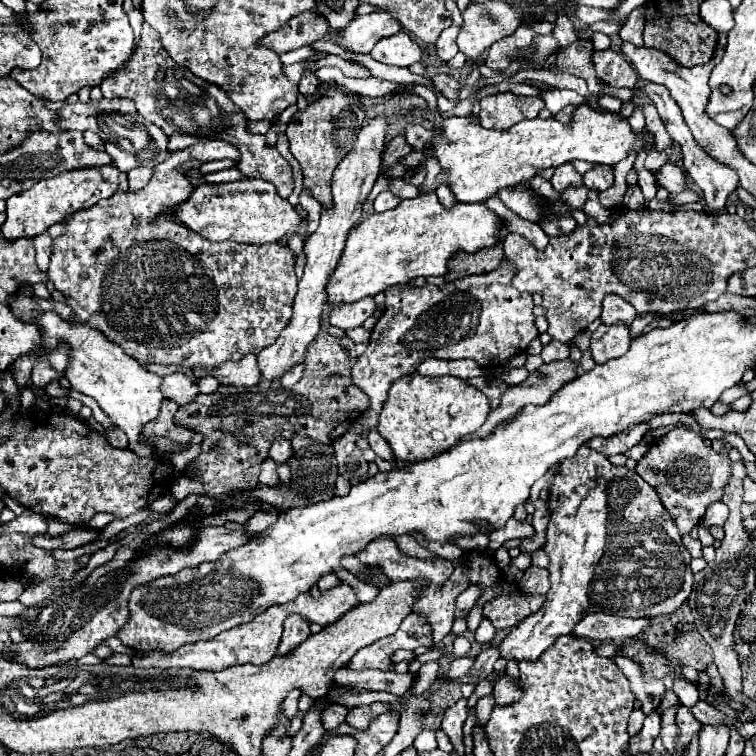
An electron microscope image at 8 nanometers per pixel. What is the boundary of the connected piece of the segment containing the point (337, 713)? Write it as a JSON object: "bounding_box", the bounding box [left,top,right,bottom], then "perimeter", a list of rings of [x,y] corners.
{"bounding_box":[321,704,351,732],"perimeter":[[[331,704],[331,706],[327,706],[325,712],[323,712],[323,716],[321,716],[325,730],[329,732],[329,730],[335,730],[339,724],[343,724],[345,718],[347,718],[347,714],[349,714],[349,710],[351,708],[347,708],[343,704]]]}

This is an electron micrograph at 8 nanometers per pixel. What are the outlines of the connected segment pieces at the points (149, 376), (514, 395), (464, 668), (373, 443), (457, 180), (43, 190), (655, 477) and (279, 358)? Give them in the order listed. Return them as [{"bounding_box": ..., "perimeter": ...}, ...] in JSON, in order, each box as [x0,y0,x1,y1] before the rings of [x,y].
[{"bounding_box":[13,312,165,448],"perimeter":[[[43,312],[41,316],[35,316],[35,324],[41,332],[41,346],[39,350],[35,352],[29,352],[29,354],[23,354],[21,358],[17,358],[17,362],[13,362],[13,372],[17,372],[17,384],[25,384],[29,382],[29,372],[33,370],[33,366],[41,360],[41,358],[47,358],[49,352],[53,352],[57,346],[65,344],[69,348],[69,366],[65,370],[65,378],[69,380],[71,388],[77,390],[77,392],[83,392],[87,396],[91,396],[99,408],[117,424],[119,430],[123,430],[129,438],[129,444],[131,448],[137,444],[139,440],[139,434],[141,434],[141,426],[151,422],[157,414],[159,414],[159,408],[161,408],[161,402],[165,400],[165,396],[161,394],[159,386],[161,386],[161,378],[153,372],[149,372],[143,364],[139,364],[137,360],[133,360],[131,356],[127,356],[117,344],[113,344],[109,338],[101,336],[101,332],[97,332],[95,328],[89,328],[89,324],[81,324],[77,320],[63,320],[59,314],[55,312]]]},{"bounding_box":[467,358,581,438],"perimeter":[[[569,358],[543,364],[541,368],[531,372],[523,384],[509,386],[509,390],[501,396],[499,408],[489,414],[483,428],[479,428],[473,436],[467,436],[467,438],[489,436],[503,420],[513,418],[517,408],[525,404],[545,404],[557,388],[561,388],[565,382],[579,376],[579,372],[581,372],[581,366]]]},{"bounding_box":[447,656,475,678],"perimeter":[[[463,656],[463,658],[453,658],[451,668],[447,672],[447,676],[451,678],[463,678],[475,664],[475,656]]]},{"bounding_box":[367,430,393,462],"perimeter":[[[377,430],[369,432],[369,434],[367,434],[367,440],[369,440],[371,450],[373,450],[379,458],[383,458],[383,460],[387,460],[387,462],[391,462],[391,460],[393,460],[393,454],[389,452],[391,448],[387,448],[385,438],[383,438],[383,436],[379,436],[379,432],[377,432]]]},{"bounding_box":[405,104,653,202],"perimeter":[[[589,104],[575,108],[569,122],[559,122],[555,116],[541,120],[521,120],[509,130],[487,130],[479,124],[471,124],[463,116],[451,116],[441,124],[443,138],[437,138],[431,130],[425,130],[419,124],[407,124],[405,138],[415,150],[423,150],[425,142],[433,138],[435,156],[441,162],[441,168],[449,170],[447,184],[451,186],[459,202],[479,202],[493,196],[499,188],[515,186],[531,176],[539,168],[561,166],[569,160],[585,160],[593,164],[615,166],[629,154],[653,152],[653,132],[641,130],[633,132],[627,118],[621,118],[613,112],[599,112]]]},{"bounding_box":[1,164,127,240],"perimeter":[[[105,164],[105,168],[79,168],[77,172],[61,172],[61,176],[55,176],[53,180],[41,180],[41,182],[33,184],[29,190],[11,196],[7,200],[7,220],[1,226],[1,232],[7,240],[21,238],[21,236],[25,236],[25,238],[37,236],[37,234],[45,232],[51,224],[61,222],[67,214],[71,214],[75,210],[81,210],[81,208],[95,206],[101,198],[111,198],[115,190],[127,190],[127,174],[117,170],[115,164]]]},{"bounding_box":[637,426,731,534],"perimeter":[[[677,426],[667,436],[655,440],[649,452],[637,464],[639,476],[649,482],[671,518],[675,520],[681,534],[689,534],[693,526],[699,524],[707,506],[719,502],[723,496],[723,488],[731,476],[731,460],[725,454],[715,452],[711,446],[703,442],[699,432],[689,430],[685,426]]]},{"bounding_box":[257,114,389,380],"perimeter":[[[377,114],[375,118],[371,118],[359,132],[355,146],[351,148],[351,152],[339,162],[335,174],[333,174],[333,182],[331,182],[331,190],[335,194],[335,202],[331,208],[321,210],[321,222],[319,228],[313,236],[309,236],[305,240],[305,272],[303,278],[299,280],[299,292],[293,300],[293,314],[289,318],[289,324],[281,330],[281,336],[277,338],[277,342],[265,350],[261,350],[257,354],[259,360],[259,370],[261,370],[261,380],[273,380],[273,378],[281,378],[285,370],[289,370],[295,364],[303,362],[303,352],[307,348],[307,344],[319,334],[321,330],[321,314],[323,308],[327,310],[325,304],[325,280],[329,280],[329,272],[333,272],[333,268],[337,266],[337,260],[341,258],[341,252],[345,248],[345,240],[347,234],[353,226],[359,224],[361,220],[361,208],[365,198],[369,196],[377,176],[381,174],[381,152],[385,148],[385,136],[387,136],[387,128],[389,128],[389,118],[385,114]]]}]

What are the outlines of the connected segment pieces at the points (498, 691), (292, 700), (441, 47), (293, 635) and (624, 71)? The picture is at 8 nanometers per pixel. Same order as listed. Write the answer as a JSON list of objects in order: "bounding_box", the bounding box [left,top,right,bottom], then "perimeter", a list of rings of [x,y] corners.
[{"bounding_box":[491,676,521,706],"perimeter":[[[501,676],[495,682],[491,696],[495,698],[495,706],[513,704],[513,700],[521,698],[521,684],[519,684],[519,680],[511,680],[509,676]]]},{"bounding_box":[283,689,302,721],"perimeter":[[[299,689],[292,690],[283,702],[285,716],[291,721],[298,713],[298,699],[302,692]]]},{"bounding_box":[436,25,460,63],"perimeter":[[[452,25],[444,29],[436,41],[437,55],[444,63],[447,63],[459,52],[456,43],[459,31],[460,27]]]},{"bounding_box":[277,616,311,656],"perimeter":[[[289,616],[283,624],[283,638],[279,642],[277,654],[279,656],[287,656],[291,650],[295,650],[301,642],[305,642],[305,638],[311,634],[309,630],[309,622],[301,616]]]},{"bounding_box":[593,50,637,88],"perimeter":[[[603,50],[603,52],[593,52],[593,64],[595,72],[601,82],[617,86],[617,88],[635,88],[637,82],[637,72],[633,66],[625,60],[625,56],[613,52],[613,50]]]}]

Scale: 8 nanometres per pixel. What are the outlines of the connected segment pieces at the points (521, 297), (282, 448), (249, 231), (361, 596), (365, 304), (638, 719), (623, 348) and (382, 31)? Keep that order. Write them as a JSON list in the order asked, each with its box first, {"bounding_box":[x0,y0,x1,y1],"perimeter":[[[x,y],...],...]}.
[{"bounding_box":[353,260,539,432],"perimeter":[[[503,260],[503,264],[489,272],[479,276],[465,276],[457,282],[451,282],[451,290],[435,288],[433,284],[425,286],[411,286],[411,284],[397,284],[397,288],[385,290],[385,312],[377,320],[375,328],[371,330],[369,346],[363,356],[359,356],[357,364],[353,366],[353,382],[369,396],[371,406],[365,412],[365,432],[377,428],[377,414],[387,400],[389,386],[407,374],[413,374],[417,366],[425,358],[439,358],[439,360],[459,360],[459,358],[471,358],[481,368],[499,368],[513,356],[527,350],[529,342],[539,336],[533,316],[533,300],[531,294],[521,294],[511,286],[515,268]]]},{"bounding_box":[269,438,293,462],"perimeter":[[[273,438],[269,456],[271,456],[275,462],[287,462],[287,460],[293,456],[293,450],[291,450],[289,440],[285,440],[285,438]]]},{"bounding_box":[177,178,303,244],"perimeter":[[[257,178],[225,184],[203,184],[193,190],[189,202],[177,208],[177,216],[187,228],[195,230],[211,242],[235,240],[245,244],[277,242],[283,236],[295,234],[303,222],[301,214],[289,204],[289,200],[277,194],[271,182]]]},{"bounding_box":[345,574,377,602],"perimeter":[[[349,574],[349,578],[345,578],[345,584],[349,584],[355,590],[355,596],[359,602],[371,602],[377,596],[377,590],[361,580],[357,580],[353,574]]]},{"bounding_box":[329,296,375,330],"perimeter":[[[367,296],[365,300],[357,300],[357,304],[337,304],[337,308],[331,308],[329,312],[329,324],[341,330],[357,328],[373,314],[373,310],[375,310],[375,300]]]},{"bounding_box":[628,708,645,736],"perimeter":[[[641,708],[633,710],[628,722],[628,731],[630,736],[637,734],[637,732],[642,728],[644,719],[645,715]]]},{"bounding_box":[591,324,631,364],"perimeter":[[[601,324],[591,336],[591,356],[597,364],[603,364],[611,358],[619,358],[629,350],[631,330],[627,324]]]},{"bounding_box":[327,12,401,52],"perimeter":[[[373,12],[367,16],[353,18],[341,32],[327,32],[329,40],[349,52],[371,52],[377,40],[393,36],[401,30],[395,18],[387,12]]]}]

